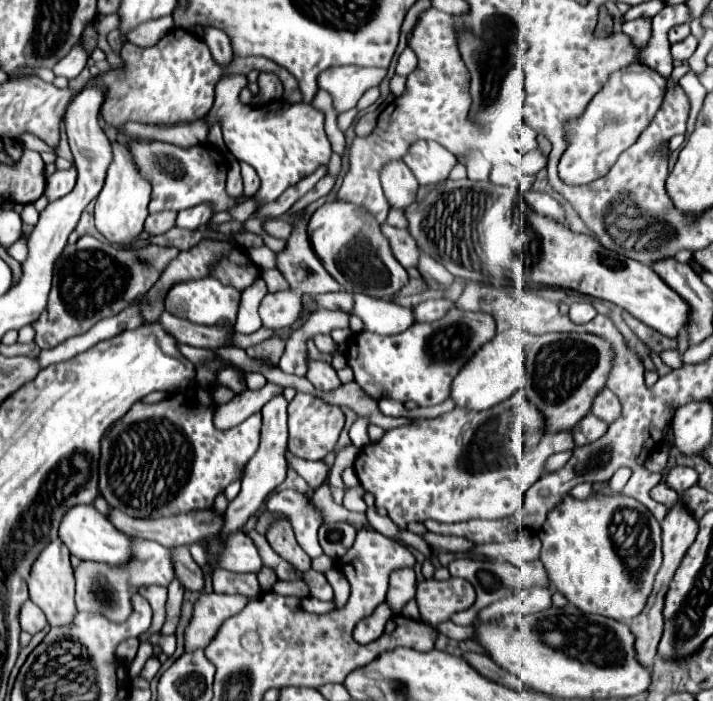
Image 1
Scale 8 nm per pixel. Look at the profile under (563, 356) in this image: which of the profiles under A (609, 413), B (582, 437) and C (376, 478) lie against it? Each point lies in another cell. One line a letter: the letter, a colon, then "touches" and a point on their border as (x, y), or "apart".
A: touches (595, 398)
B: touches (582, 419)
C: touches (544, 416)

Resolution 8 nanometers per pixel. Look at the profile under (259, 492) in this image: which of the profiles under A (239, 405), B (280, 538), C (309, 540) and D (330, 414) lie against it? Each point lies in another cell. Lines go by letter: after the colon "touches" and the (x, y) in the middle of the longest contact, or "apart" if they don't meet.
A: touches (268, 400)
B: apart
C: touches (269, 495)
D: touches (287, 424)

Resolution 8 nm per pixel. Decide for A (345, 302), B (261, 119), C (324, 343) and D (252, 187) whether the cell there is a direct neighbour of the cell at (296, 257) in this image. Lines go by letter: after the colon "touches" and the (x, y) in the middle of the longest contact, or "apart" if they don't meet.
A: touches (332, 291)
B: apart
C: apart
D: apart

